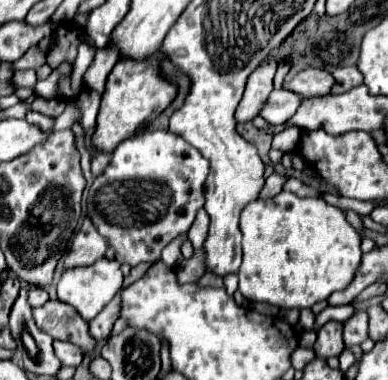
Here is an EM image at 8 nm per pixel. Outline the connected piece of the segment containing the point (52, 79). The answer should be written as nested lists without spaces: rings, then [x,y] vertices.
[[[66,61],[60,63],[60,67],[54,69],[54,73],[48,79],[36,83],[36,93],[46,97],[46,99],[58,99],[58,93],[60,93],[60,83],[58,81],[60,81],[62,75],[70,75],[70,65]]]

